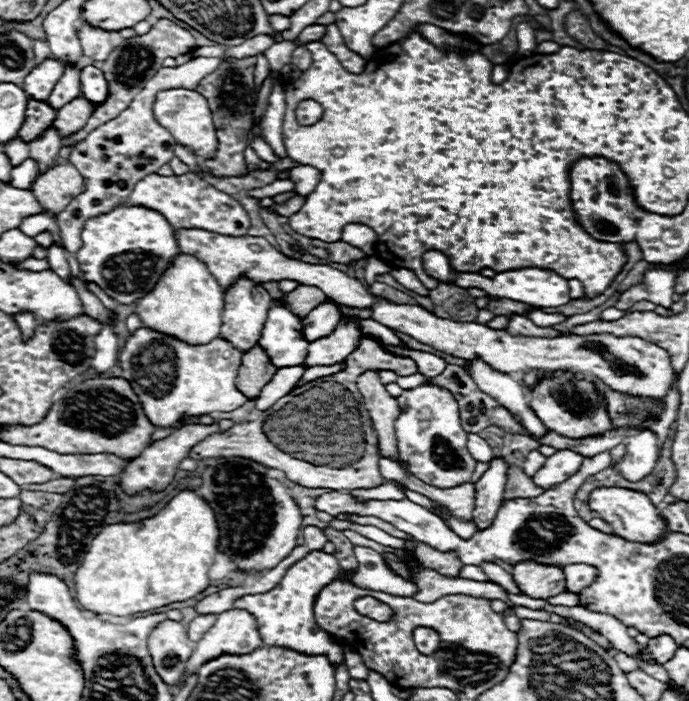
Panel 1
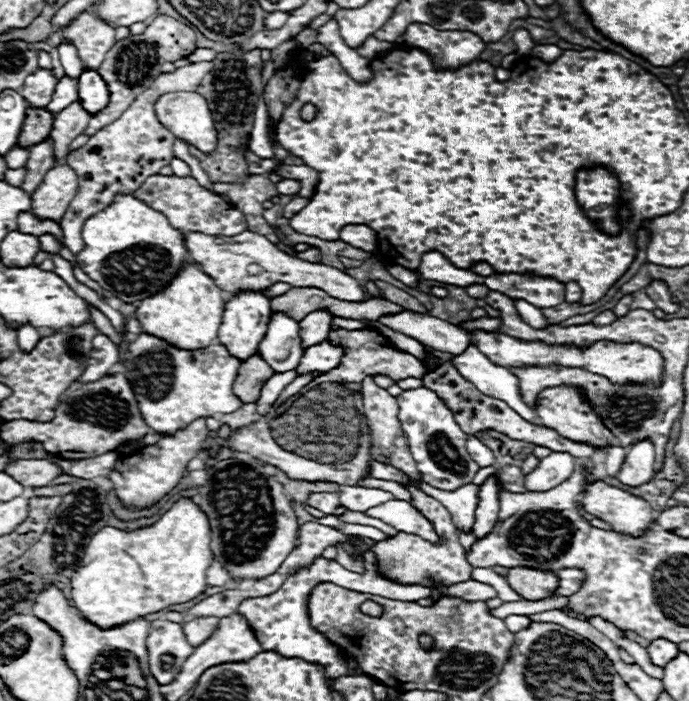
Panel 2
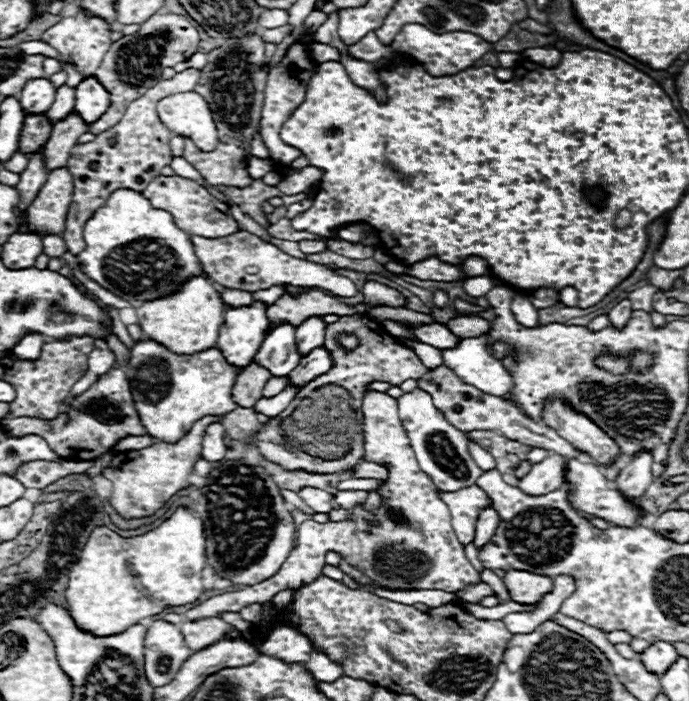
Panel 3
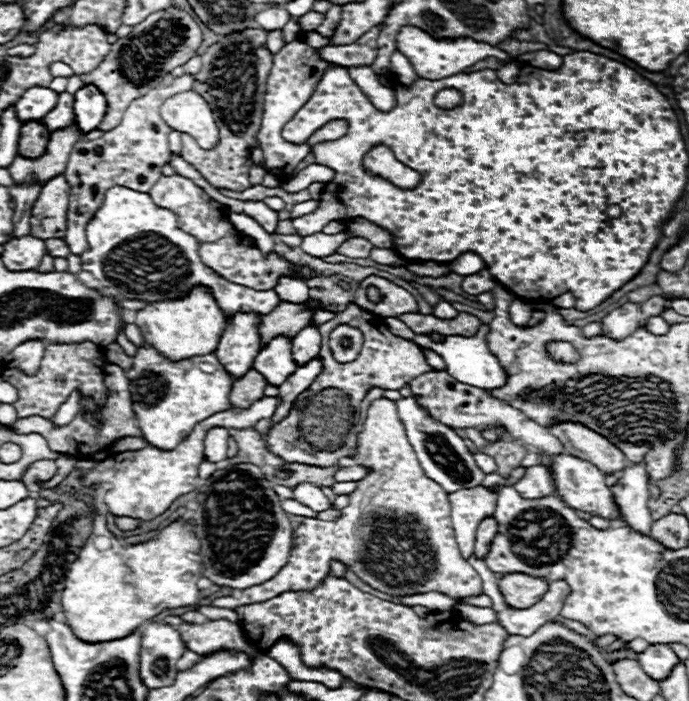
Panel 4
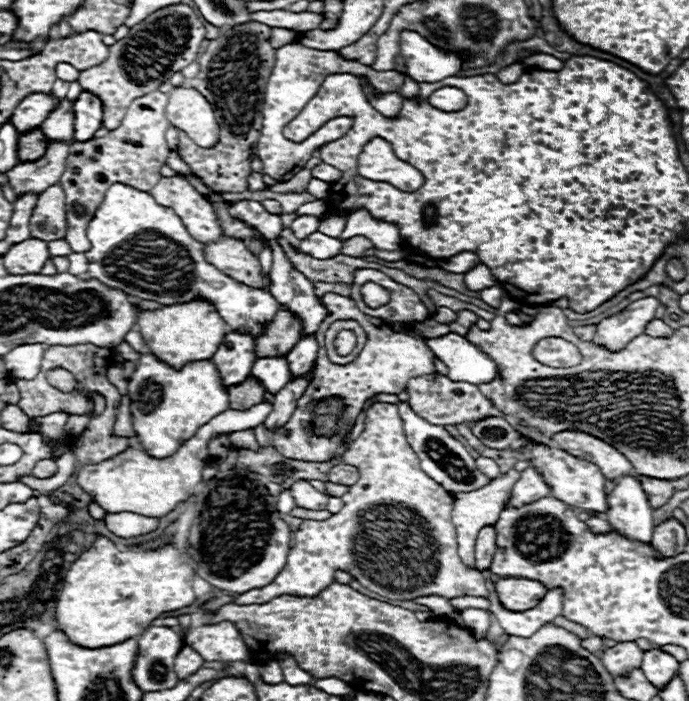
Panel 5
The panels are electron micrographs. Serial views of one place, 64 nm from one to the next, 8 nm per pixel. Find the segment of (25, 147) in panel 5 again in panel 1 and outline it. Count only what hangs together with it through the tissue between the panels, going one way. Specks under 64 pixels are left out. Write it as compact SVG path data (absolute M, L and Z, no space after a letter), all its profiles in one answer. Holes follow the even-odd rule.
M28 100L28 108L26 108L26 120L18 132L18 136L24 142L32 142L36 138L40 138L56 120L56 110L50 108L48 104L36 102L36 100Z

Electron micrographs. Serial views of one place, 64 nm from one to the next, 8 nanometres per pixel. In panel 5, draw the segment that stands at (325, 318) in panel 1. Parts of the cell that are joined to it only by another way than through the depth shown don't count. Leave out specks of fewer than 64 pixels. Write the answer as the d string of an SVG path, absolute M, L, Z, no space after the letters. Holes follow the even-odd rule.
M304 336L296 342L294 350L288 354L288 366L292 378L306 374L314 366L316 352L318 352L318 342L314 336Z

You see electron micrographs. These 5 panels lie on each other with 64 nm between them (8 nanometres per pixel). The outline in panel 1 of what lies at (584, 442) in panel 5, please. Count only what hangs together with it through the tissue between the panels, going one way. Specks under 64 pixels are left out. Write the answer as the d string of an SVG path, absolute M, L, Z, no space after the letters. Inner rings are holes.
M562 370L554 380L542 380L538 388L532 390L532 410L542 420L548 430L558 432L560 436L582 438L582 436L598 436L610 430L610 418L606 406L602 404L602 396L598 396L594 384L590 380L576 380L572 372Z

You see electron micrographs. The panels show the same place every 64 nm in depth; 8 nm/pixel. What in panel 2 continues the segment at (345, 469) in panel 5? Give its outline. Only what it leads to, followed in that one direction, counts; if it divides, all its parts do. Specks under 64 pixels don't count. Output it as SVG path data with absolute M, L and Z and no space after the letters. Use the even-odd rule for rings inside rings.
M370 462L370 476L372 478L380 478L380 480L394 480L394 482L404 482L406 476L402 476L402 472L398 472L396 468L390 468L390 464L384 462Z

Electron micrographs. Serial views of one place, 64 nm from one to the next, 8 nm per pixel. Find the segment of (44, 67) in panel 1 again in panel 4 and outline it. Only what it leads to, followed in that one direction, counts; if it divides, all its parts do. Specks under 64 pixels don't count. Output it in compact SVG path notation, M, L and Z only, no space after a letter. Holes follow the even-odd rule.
M30 88L16 104L16 114L22 124L42 120L58 102L58 94L50 88Z

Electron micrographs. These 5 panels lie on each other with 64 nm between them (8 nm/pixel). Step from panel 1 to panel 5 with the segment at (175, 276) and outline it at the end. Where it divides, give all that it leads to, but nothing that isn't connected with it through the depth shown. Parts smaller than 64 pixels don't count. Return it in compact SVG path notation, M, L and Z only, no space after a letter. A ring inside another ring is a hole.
M192 300L190 304L164 306L158 310L144 310L136 322L148 350L158 358L170 364L172 368L182 368L194 360L210 360L224 336L230 332L228 324L218 316L216 308L202 300Z

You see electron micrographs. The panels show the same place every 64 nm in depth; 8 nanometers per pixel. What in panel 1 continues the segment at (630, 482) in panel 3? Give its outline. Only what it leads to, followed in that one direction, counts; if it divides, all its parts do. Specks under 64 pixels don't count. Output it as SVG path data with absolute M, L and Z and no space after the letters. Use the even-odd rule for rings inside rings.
M642 430L628 438L626 456L618 464L618 472L622 474L622 478L638 482L644 480L654 470L656 460L658 460L656 436L650 430Z

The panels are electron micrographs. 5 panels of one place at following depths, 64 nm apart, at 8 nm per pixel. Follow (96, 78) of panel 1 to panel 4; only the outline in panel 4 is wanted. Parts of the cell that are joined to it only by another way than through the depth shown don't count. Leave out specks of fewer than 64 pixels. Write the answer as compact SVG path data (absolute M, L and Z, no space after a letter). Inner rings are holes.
M82 86L74 96L74 116L80 136L98 128L106 114L106 98L94 86Z

